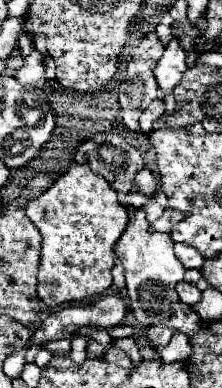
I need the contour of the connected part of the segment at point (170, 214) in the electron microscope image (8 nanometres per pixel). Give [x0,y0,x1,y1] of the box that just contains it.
[151,209,185,233]

